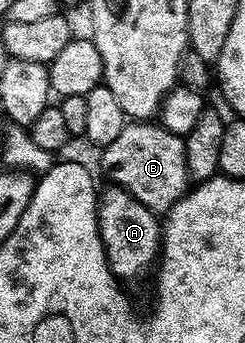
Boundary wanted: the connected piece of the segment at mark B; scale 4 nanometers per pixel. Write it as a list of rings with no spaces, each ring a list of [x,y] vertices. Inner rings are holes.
[[[130,122],[118,134],[115,142],[110,142],[100,153],[100,168],[109,177],[111,183],[125,188],[142,206],[146,206],[150,211],[157,214],[166,214],[172,207],[183,198],[185,192],[190,187],[188,171],[186,170],[186,146],[184,137],[178,134],[170,134],[158,122]]]

